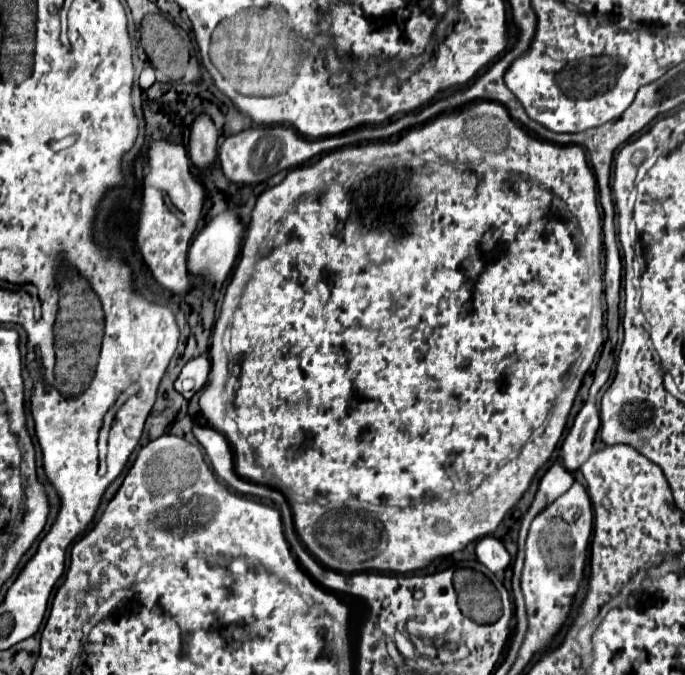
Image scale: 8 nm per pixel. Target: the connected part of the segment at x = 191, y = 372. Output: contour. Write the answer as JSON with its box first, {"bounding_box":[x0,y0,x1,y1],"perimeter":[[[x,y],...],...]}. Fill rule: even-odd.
{"bounding_box":[174,355,210,399],"perimeter":[[[200,355],[184,365],[174,387],[178,393],[182,393],[184,399],[190,399],[194,393],[198,393],[206,385],[208,375],[210,375],[210,359],[206,355]]]}

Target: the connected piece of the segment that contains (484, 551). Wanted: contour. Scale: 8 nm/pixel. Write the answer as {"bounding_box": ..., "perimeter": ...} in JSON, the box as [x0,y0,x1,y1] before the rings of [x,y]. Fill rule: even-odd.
{"bounding_box":[476,537,510,573],"perimeter":[[[482,537],[476,543],[476,559],[486,565],[492,573],[504,571],[510,565],[510,555],[496,537]]]}

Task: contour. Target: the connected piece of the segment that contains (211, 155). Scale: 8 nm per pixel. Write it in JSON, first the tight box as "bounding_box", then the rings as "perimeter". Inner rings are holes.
{"bounding_box":[188,113,218,167],"perimeter":[[[200,113],[190,129],[188,139],[188,155],[194,165],[198,167],[210,167],[216,159],[216,141],[218,141],[218,129],[208,113]]]}

